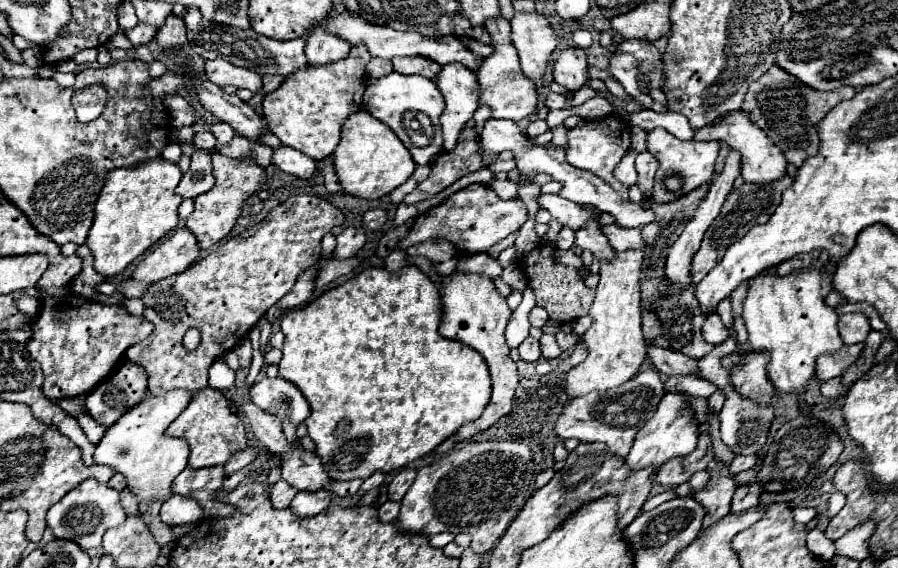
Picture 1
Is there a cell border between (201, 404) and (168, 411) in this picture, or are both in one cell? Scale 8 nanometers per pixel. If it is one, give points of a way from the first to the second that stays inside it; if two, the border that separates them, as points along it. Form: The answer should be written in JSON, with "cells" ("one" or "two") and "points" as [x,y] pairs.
{"cells":"two","points":[[181,437],[170,437],[167,434],[167,430],[172,421],[175,421],[178,415],[188,407],[189,402],[194,398],[195,392]]}

